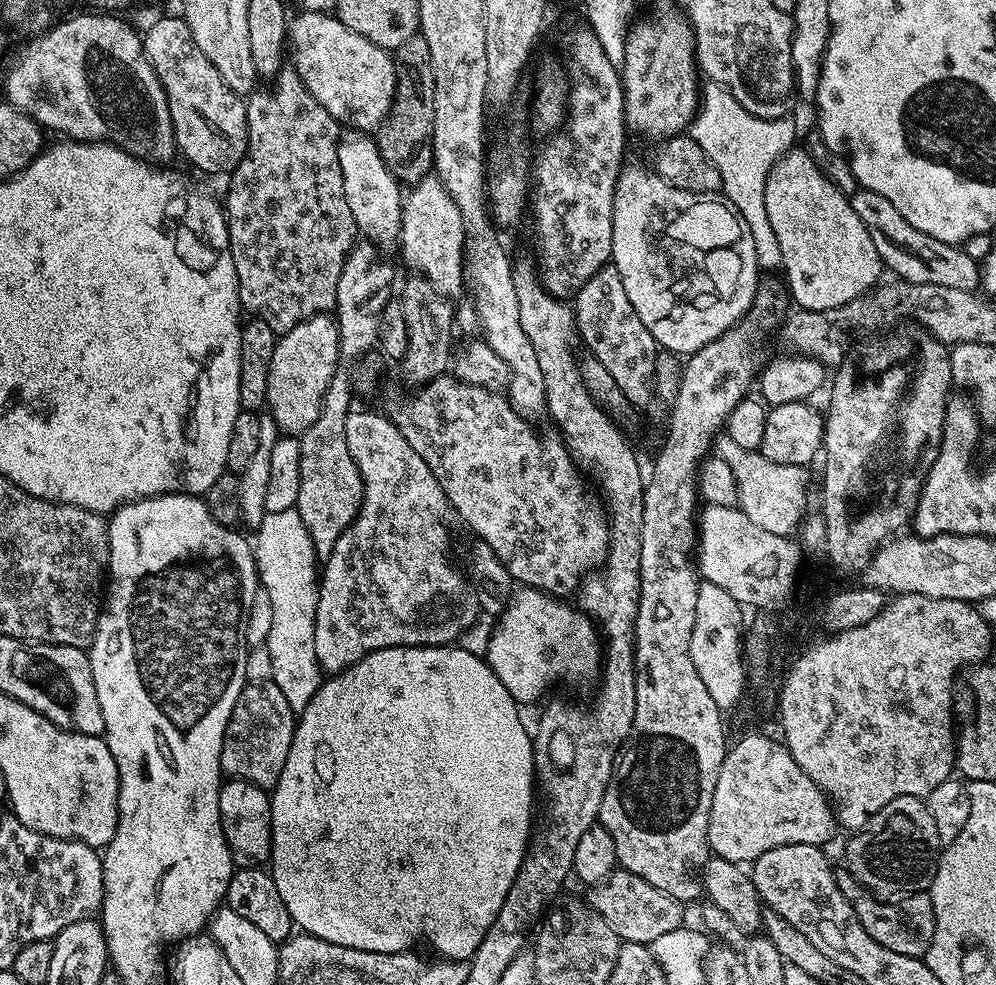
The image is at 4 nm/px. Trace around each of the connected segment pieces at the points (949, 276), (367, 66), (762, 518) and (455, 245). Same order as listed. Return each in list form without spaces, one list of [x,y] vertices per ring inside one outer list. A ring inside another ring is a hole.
[[[860,188],[851,193],[854,214],[862,218],[862,226],[870,230],[870,239],[874,242],[874,250],[878,250],[880,260],[885,269],[893,277],[911,284],[929,284],[930,286],[950,286],[958,290],[972,290],[980,282],[980,264],[966,254],[963,247],[947,244],[938,238],[930,238],[930,234],[922,234],[918,226],[910,226],[902,214],[898,214],[887,198],[882,194],[874,194],[874,190]]]
[[[305,11],[299,15],[291,17],[287,47],[290,49],[291,67],[295,68],[302,82],[306,82],[306,90],[326,106],[337,124],[366,133],[379,129],[392,111],[392,99],[396,93],[396,61],[389,49],[374,46],[374,42],[370,42],[370,38],[362,38],[362,34],[354,34],[354,30],[350,30],[350,26],[342,26],[335,15]]]
[[[726,434],[717,435],[714,441],[715,455],[730,466],[736,483],[736,504],[744,511],[746,518],[770,534],[792,536],[805,519],[804,507],[808,504],[807,467],[798,464],[770,462],[760,451],[747,452]]]
[[[429,174],[411,185],[403,197],[402,226],[400,227],[400,244],[404,248],[404,256],[412,267],[413,273],[424,276],[441,294],[449,298],[456,298],[460,291],[465,291],[465,234],[462,214],[454,198],[447,193],[446,186],[436,174]]]

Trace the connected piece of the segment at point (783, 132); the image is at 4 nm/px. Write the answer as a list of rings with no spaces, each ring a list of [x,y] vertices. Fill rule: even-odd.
[[[709,81],[701,89],[701,106],[688,127],[692,140],[698,142],[718,170],[725,199],[749,227],[757,267],[761,271],[777,269],[781,262],[781,250],[766,213],[765,180],[773,162],[795,143],[796,124],[792,119],[790,116],[763,119],[750,114],[720,84]]]

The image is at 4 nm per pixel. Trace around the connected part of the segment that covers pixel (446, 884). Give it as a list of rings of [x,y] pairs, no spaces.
[[[427,644],[426,646],[394,646],[393,648],[383,648],[374,650],[370,654],[363,656],[357,664],[351,664],[344,671],[329,675],[321,683],[320,689],[310,698],[306,710],[299,713],[294,738],[290,742],[290,754],[286,754],[286,766],[282,766],[282,778],[278,778],[276,787],[271,789],[270,799],[272,802],[272,859],[270,861],[270,871],[274,878],[274,886],[278,886],[278,895],[282,902],[286,902],[286,910],[290,910],[290,918],[293,925],[301,933],[309,936],[317,936],[320,940],[325,940],[338,946],[346,946],[354,950],[366,950],[367,952],[403,952],[411,949],[412,940],[419,936],[425,936],[434,947],[437,948],[441,957],[455,960],[457,962],[467,961],[477,950],[494,918],[498,918],[498,910],[502,910],[502,902],[522,866],[525,855],[530,847],[530,835],[528,831],[532,828],[532,788],[534,792],[534,769],[532,767],[532,736],[524,729],[524,724],[520,721],[521,705],[498,682],[498,674],[489,666],[484,656],[470,654],[462,646],[437,646]]]

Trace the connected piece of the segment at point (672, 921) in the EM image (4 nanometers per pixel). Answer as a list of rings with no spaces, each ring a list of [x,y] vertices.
[[[617,870],[595,889],[596,897],[590,900],[591,907],[600,913],[606,922],[618,933],[621,941],[629,944],[651,944],[662,934],[681,927],[685,923],[685,905],[679,900],[670,898],[662,890],[650,886],[636,874]]]

